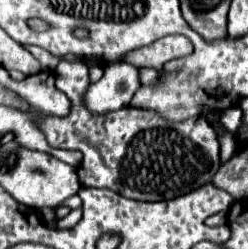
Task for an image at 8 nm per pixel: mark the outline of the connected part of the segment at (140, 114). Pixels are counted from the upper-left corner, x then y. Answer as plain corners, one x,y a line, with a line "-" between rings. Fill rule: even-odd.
61,60
55,68
57,88
71,98
71,112
65,118
41,116
39,130
47,142
57,148
75,148
83,152
77,176
83,186
109,188
131,200
171,200
187,194
207,182
219,170
219,142
207,118
189,118
185,122
167,122
159,114
133,106
119,112
93,114
85,106
85,90
89,88
89,68
83,60

